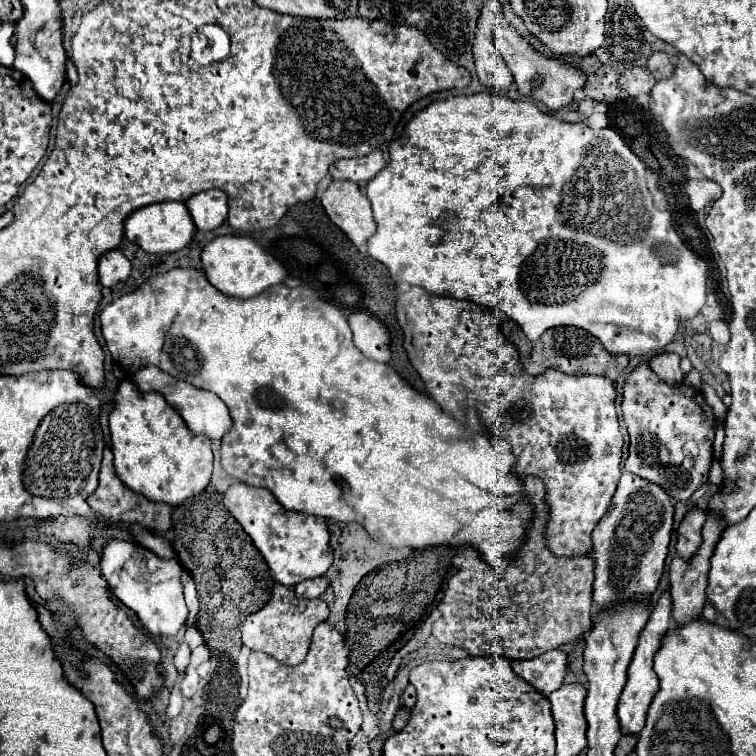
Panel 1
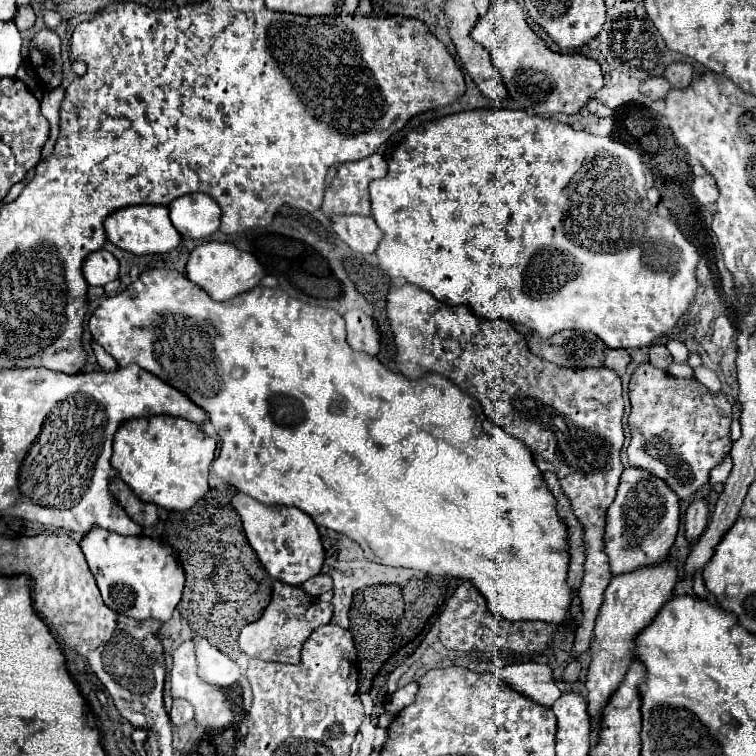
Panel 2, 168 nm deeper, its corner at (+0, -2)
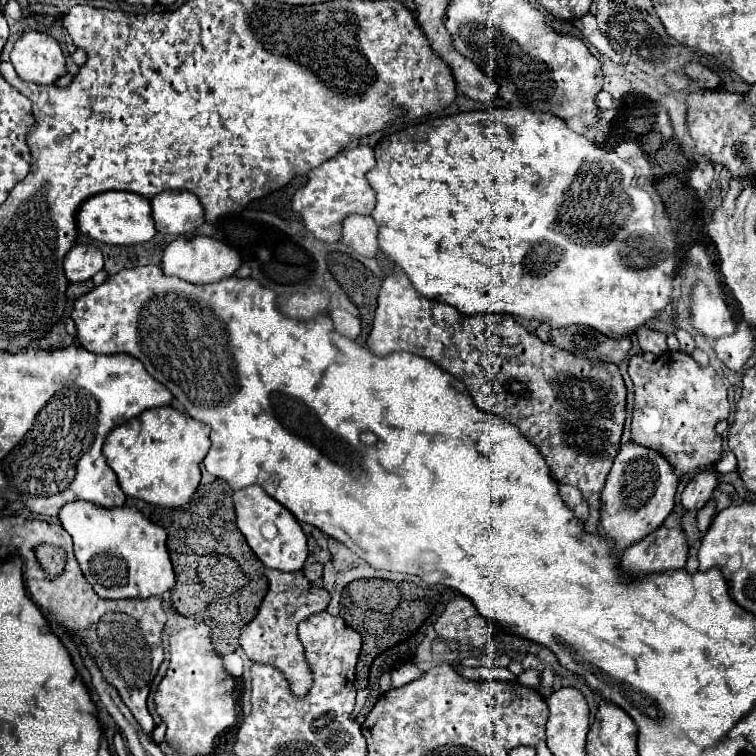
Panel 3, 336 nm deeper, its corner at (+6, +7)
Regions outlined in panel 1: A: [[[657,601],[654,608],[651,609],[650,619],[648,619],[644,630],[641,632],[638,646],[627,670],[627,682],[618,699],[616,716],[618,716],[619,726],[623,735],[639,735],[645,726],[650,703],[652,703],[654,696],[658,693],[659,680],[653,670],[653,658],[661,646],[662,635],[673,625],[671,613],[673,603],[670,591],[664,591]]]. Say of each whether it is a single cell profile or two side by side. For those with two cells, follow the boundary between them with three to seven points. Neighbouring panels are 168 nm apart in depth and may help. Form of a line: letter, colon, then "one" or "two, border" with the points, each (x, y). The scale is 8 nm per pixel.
A: one

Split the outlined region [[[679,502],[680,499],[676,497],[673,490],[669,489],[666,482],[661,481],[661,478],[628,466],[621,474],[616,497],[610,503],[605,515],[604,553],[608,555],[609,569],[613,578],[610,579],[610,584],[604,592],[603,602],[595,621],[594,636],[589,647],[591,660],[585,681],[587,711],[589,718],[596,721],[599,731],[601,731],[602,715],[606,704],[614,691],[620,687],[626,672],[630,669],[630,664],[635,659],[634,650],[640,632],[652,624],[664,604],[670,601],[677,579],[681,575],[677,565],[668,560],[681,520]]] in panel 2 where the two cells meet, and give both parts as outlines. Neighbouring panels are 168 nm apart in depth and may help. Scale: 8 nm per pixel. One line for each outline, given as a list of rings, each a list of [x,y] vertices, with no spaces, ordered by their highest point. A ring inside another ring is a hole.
[[[633,466],[624,469],[616,497],[610,503],[605,515],[604,553],[608,555],[612,576],[621,576],[644,567],[661,565],[669,559],[670,548],[675,542],[681,520],[679,502],[680,499],[669,489],[666,482],[661,481],[661,478]]]
[[[669,560],[661,565],[644,567],[629,574],[613,576],[604,592],[603,602],[598,610],[593,638],[590,642],[590,665],[586,674],[587,711],[589,718],[596,721],[601,731],[602,715],[614,691],[620,687],[630,664],[634,661],[636,640],[640,632],[652,624],[664,604],[672,598],[681,573],[677,565]]]

